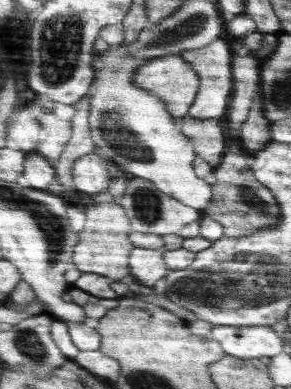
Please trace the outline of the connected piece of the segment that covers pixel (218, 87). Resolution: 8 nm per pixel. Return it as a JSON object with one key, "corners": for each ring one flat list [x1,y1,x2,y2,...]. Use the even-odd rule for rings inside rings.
{"corners":[[219,37,204,48,196,48,181,52,179,55,186,62,189,62,200,77,199,91,196,94,194,103,190,105,187,114,194,118,217,118,222,116,228,110,230,96,233,92,232,78,232,53,229,42,223,37]]}

